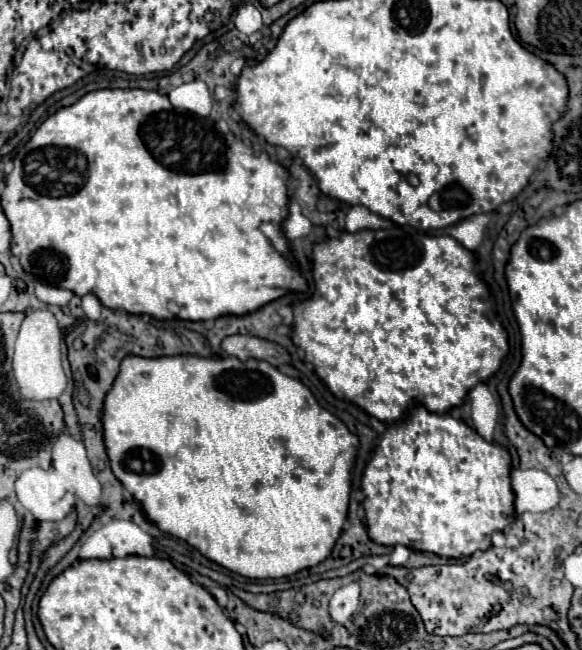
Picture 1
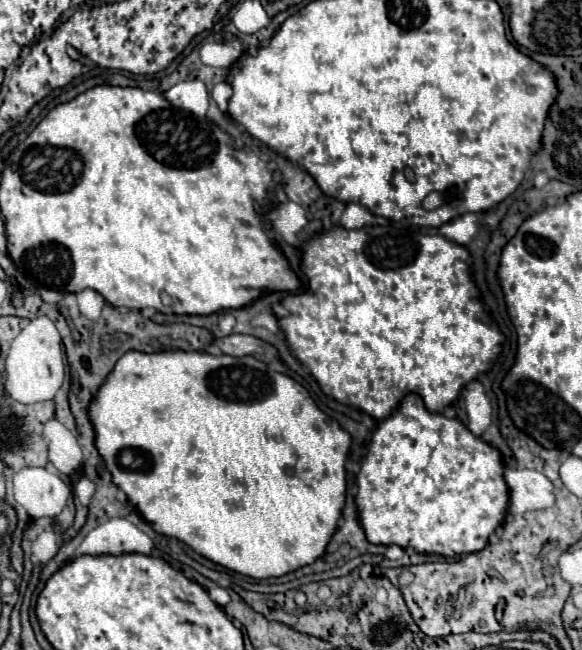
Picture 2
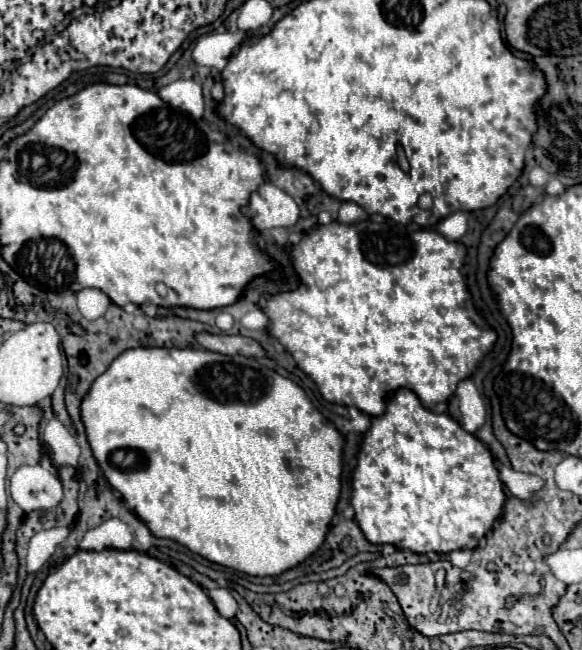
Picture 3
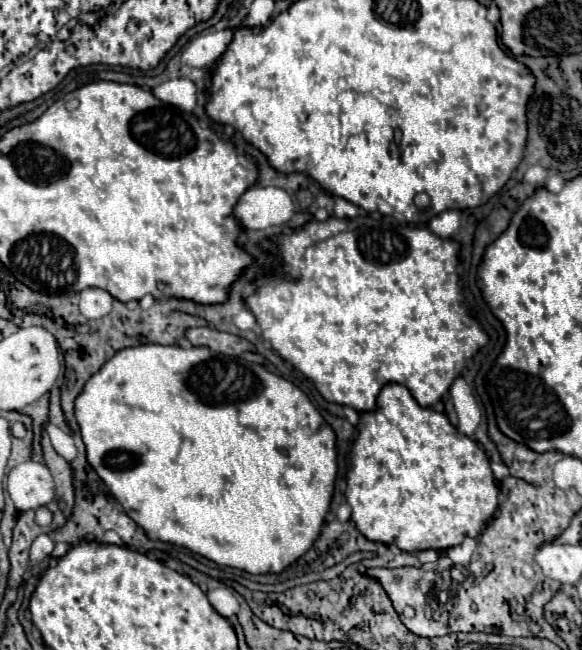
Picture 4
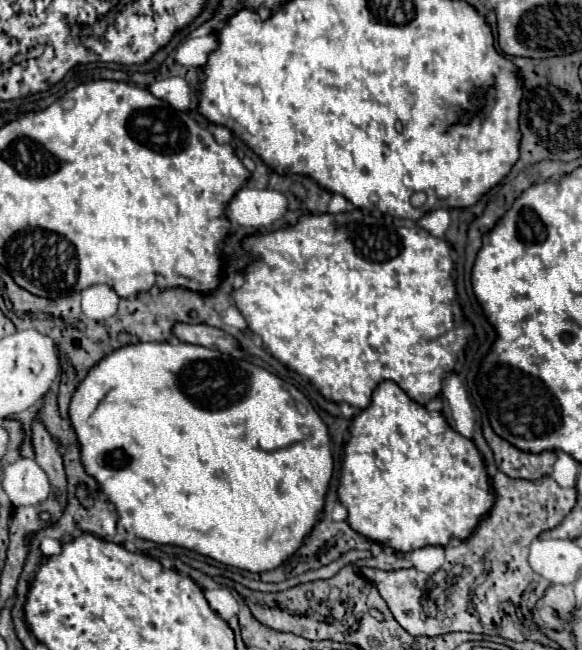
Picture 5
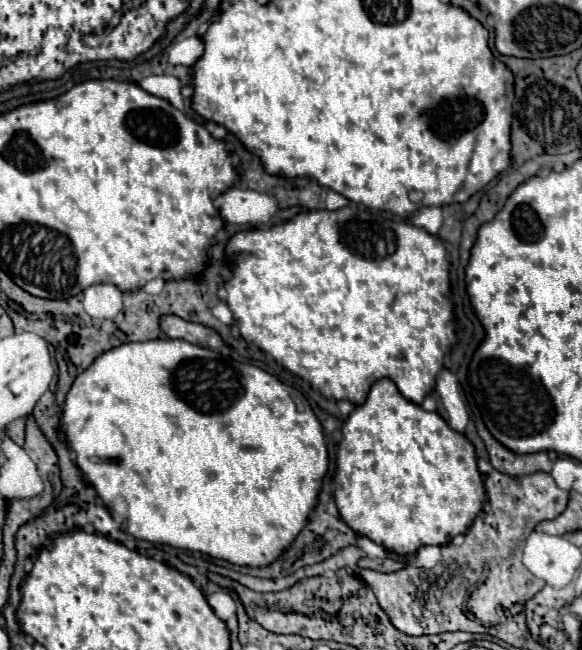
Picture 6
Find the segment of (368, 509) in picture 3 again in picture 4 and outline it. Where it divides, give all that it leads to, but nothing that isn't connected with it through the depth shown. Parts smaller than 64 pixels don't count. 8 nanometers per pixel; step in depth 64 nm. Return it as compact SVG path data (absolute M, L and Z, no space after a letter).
M384 384L384 388L378 394L376 400L376 410L370 412L362 412L360 414L360 422L358 422L358 436L352 444L350 450L350 468L346 472L346 502L352 508L352 524L356 526L358 532L362 532L368 540L372 542L382 542L386 546L398 546L404 552L420 552L420 550L448 550L452 546L462 544L464 538L478 538L478 534L486 528L486 522L494 516L496 508L498 508L498 484L494 480L494 474L490 470L490 462L484 454L484 450L478 446L476 440L468 438L468 436L460 436L460 432L456 432L456 428L450 424L450 420L446 418L446 414L434 412L430 408L422 408L412 394L408 392L408 388L400 386L400 384Z

